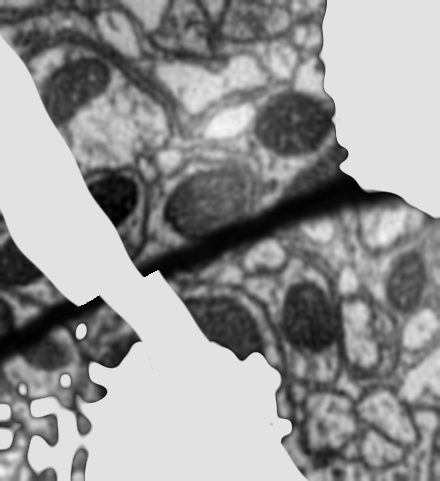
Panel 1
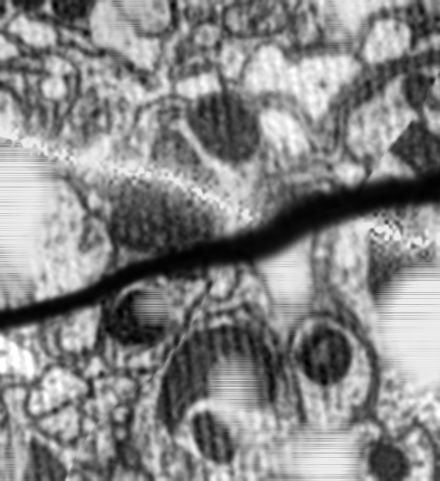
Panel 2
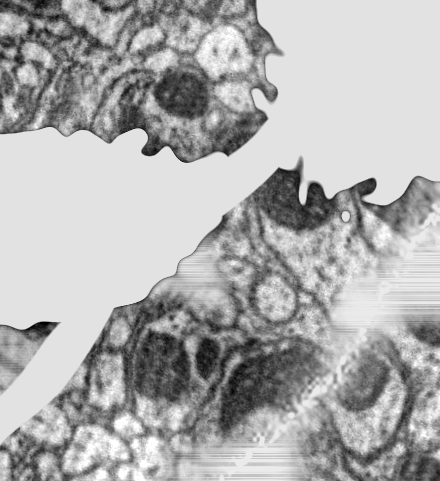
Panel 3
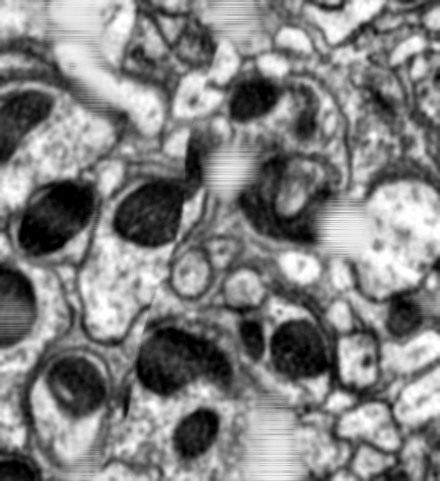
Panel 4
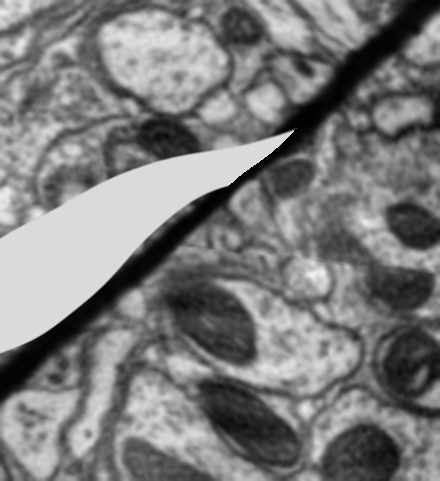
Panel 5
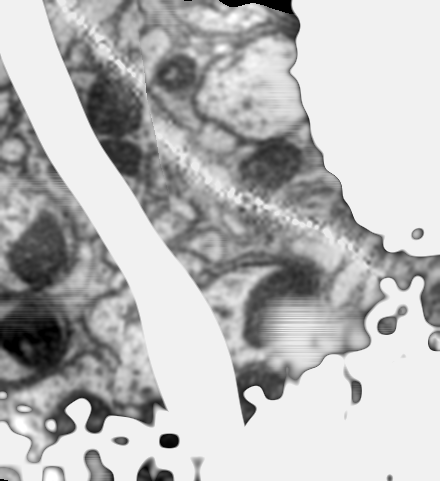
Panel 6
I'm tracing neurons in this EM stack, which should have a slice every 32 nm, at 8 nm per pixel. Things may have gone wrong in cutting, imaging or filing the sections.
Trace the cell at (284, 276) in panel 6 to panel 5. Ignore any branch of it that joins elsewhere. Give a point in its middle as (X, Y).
(243, 332)

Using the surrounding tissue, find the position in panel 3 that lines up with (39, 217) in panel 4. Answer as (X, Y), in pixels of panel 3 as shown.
(413, 200)

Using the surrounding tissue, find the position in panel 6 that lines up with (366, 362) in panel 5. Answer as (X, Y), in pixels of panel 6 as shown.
(79, 330)

